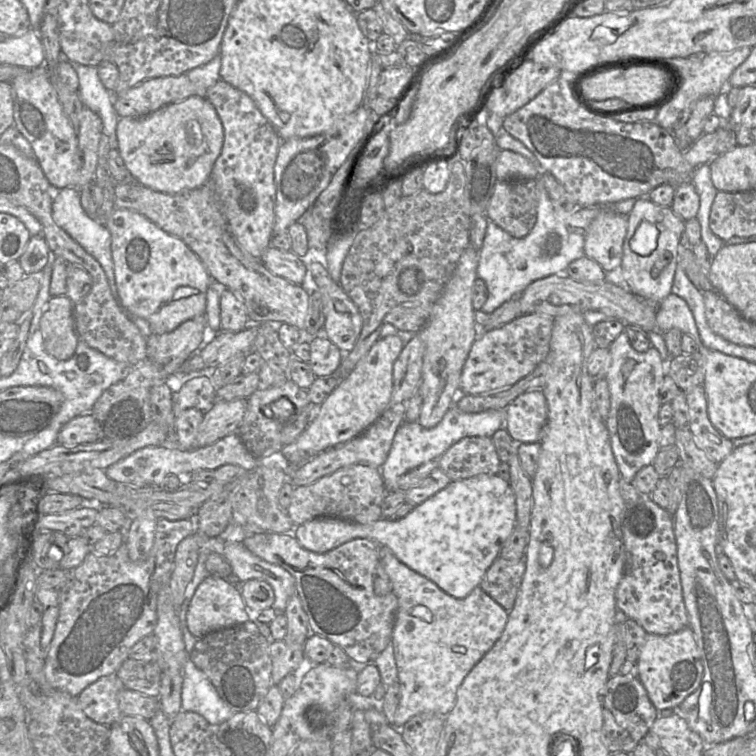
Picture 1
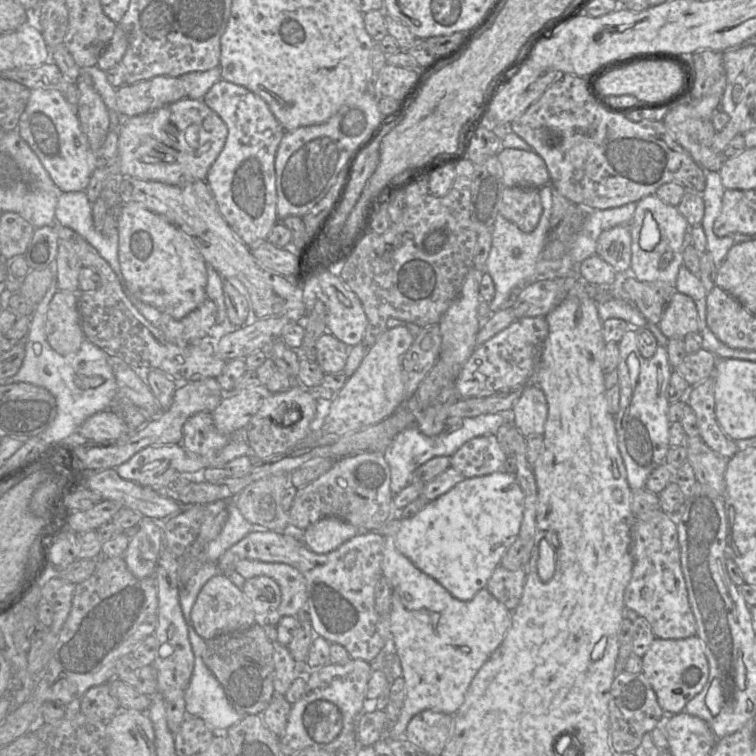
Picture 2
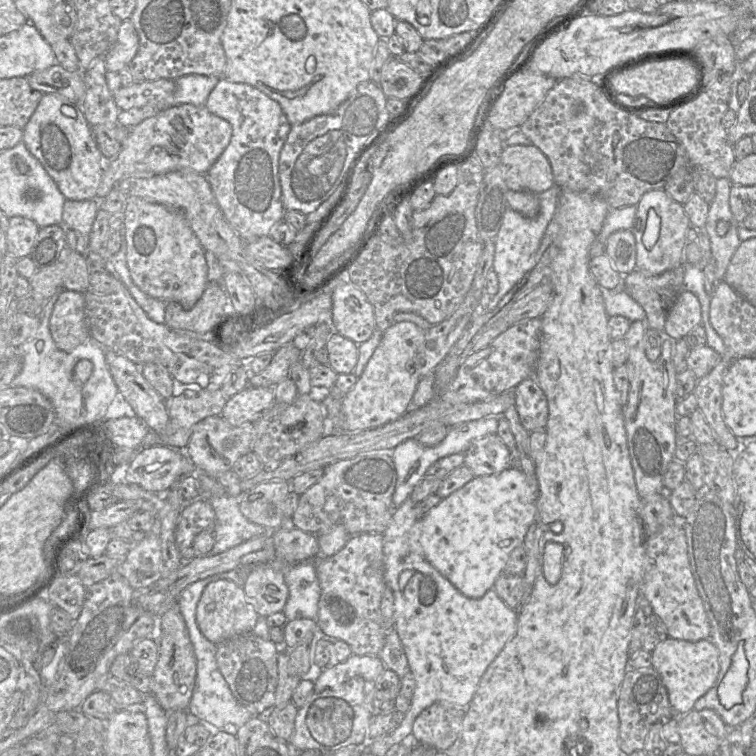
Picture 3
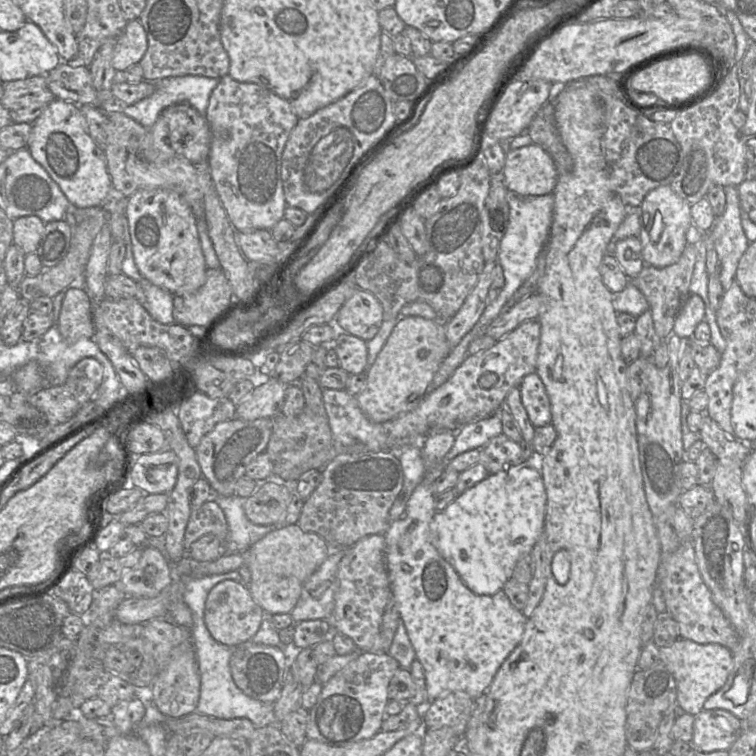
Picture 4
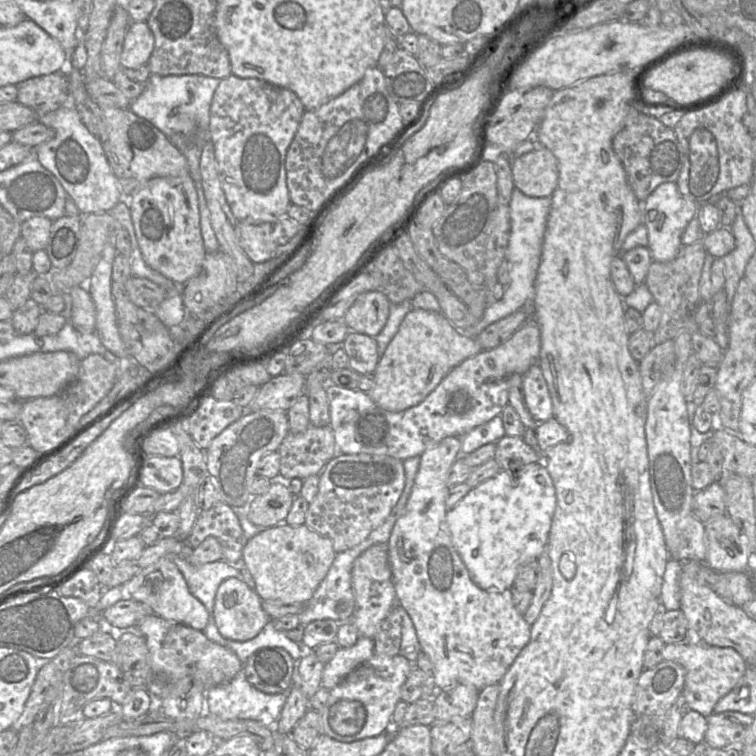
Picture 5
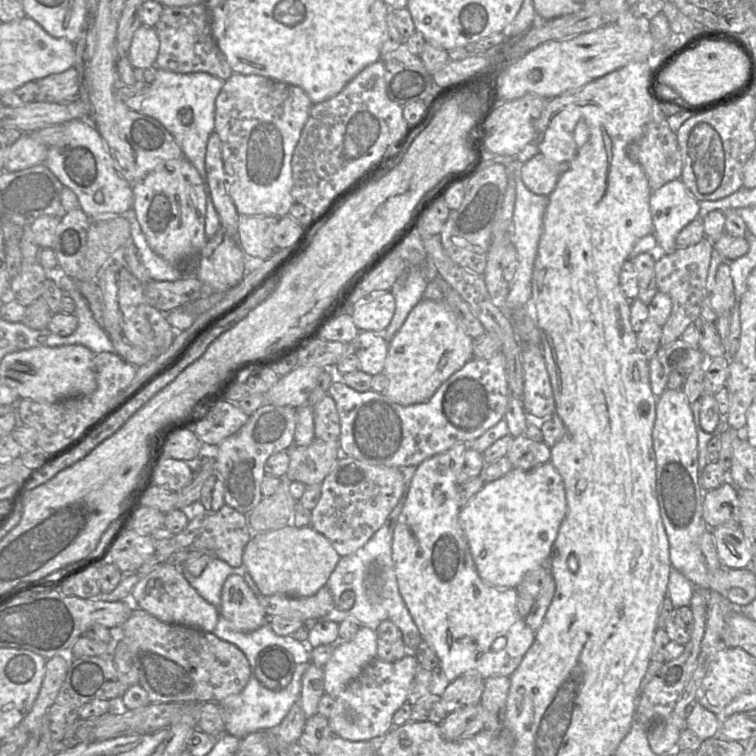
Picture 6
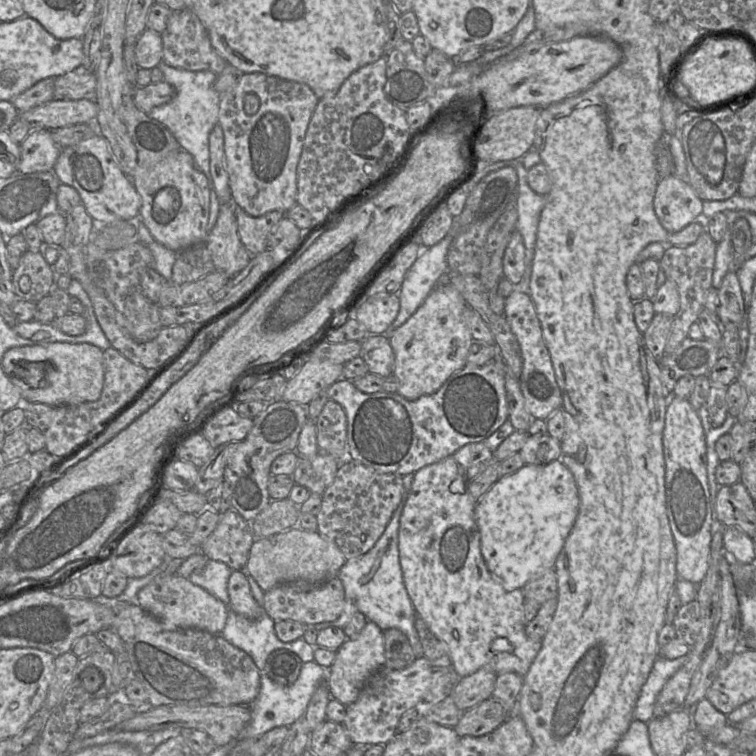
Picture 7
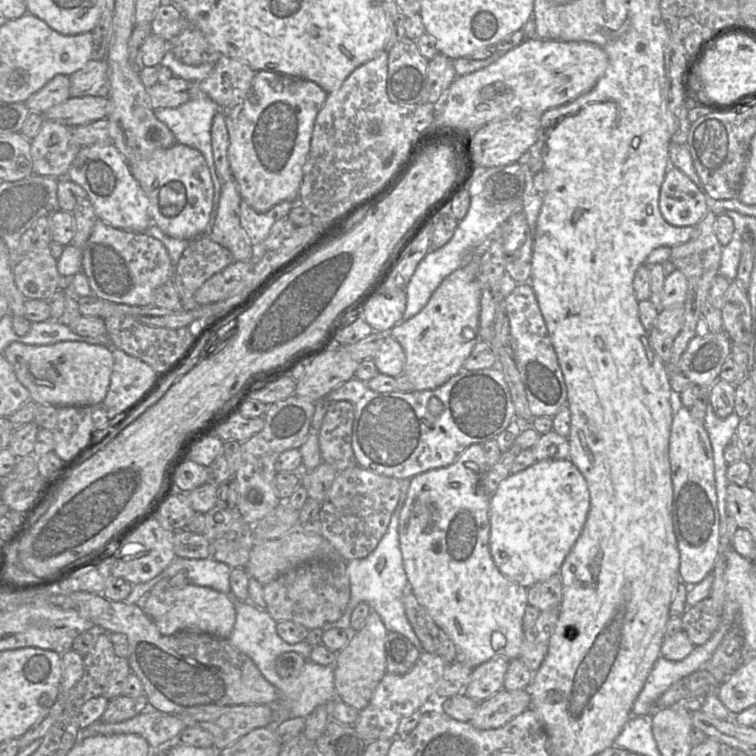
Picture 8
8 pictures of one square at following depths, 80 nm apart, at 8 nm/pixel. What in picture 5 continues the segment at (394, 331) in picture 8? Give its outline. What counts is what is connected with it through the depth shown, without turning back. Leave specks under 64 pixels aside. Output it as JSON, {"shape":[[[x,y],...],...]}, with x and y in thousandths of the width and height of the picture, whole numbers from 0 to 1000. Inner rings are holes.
{"shape":[[[545,409],[537,417],[525,442],[503,472],[493,493],[495,511],[483,520],[504,541],[515,545],[530,545],[557,533],[599,487],[636,464],[639,462],[628,447],[608,442],[583,413]]]}

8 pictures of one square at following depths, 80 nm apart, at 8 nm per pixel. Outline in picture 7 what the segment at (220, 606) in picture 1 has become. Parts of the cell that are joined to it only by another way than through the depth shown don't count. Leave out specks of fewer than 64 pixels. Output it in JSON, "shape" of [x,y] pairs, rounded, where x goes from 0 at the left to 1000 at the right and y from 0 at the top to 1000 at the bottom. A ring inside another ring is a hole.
{"shape":[[[317,754],[307,755],[302,767],[303,806],[329,820],[343,819],[348,804],[336,792],[329,770]]]}

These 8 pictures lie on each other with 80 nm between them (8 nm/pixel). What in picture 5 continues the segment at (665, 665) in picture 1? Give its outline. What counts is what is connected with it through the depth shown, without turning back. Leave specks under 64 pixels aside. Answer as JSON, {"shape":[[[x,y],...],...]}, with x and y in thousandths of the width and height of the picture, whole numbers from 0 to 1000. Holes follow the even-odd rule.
{"shape":[[[925,848],[881,852],[876,866],[878,873],[892,874],[906,884],[902,918],[911,937],[933,948],[944,943],[946,931],[978,903],[989,882],[988,876],[970,857],[935,853]]]}

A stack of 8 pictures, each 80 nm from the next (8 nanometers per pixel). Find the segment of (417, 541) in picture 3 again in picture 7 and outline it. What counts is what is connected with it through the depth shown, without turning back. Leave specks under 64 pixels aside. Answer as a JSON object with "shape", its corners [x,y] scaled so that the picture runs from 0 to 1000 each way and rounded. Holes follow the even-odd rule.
{"shape":[[[741,608],[728,610],[721,614],[693,615],[683,624],[661,631],[652,643],[631,663],[627,683],[635,704],[636,731],[647,755],[655,762],[672,780],[689,778],[710,761],[733,753],[735,739],[743,728],[747,714],[757,701],[766,675],[765,643],[755,623]]]}

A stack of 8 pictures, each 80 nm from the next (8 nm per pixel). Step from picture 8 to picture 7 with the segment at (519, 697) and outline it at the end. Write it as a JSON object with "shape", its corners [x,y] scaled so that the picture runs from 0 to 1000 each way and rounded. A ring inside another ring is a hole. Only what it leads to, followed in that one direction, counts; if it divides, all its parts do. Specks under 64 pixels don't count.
{"shape":[[[648,922],[632,933],[614,940],[601,960],[607,974],[636,974],[660,962],[673,944],[664,930]]]}

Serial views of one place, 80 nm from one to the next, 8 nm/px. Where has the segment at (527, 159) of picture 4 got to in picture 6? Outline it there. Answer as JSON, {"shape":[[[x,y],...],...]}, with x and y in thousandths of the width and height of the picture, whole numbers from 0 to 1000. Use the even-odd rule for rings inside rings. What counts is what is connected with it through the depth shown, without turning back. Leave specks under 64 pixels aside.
{"shape":[[[710,202],[690,217],[689,237],[694,246],[706,257],[724,259],[731,254],[738,239],[738,218]]]}

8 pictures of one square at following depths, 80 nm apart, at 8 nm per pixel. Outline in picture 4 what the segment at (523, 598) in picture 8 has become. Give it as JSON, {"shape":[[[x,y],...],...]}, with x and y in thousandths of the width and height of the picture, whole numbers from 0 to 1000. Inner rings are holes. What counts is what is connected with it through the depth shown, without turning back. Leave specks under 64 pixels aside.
{"shape":[[[581,571],[563,579],[557,593],[563,626],[542,656],[532,683],[519,690],[509,704],[511,749],[519,787],[526,798],[532,819],[550,870],[561,885],[567,929],[597,915],[611,914],[626,926],[648,907],[668,872],[688,851],[697,817],[683,806],[663,779],[651,787],[631,787],[622,782],[599,749],[589,741],[569,716],[570,692],[575,679],[573,639],[591,615],[587,604],[601,587],[598,571]]]}

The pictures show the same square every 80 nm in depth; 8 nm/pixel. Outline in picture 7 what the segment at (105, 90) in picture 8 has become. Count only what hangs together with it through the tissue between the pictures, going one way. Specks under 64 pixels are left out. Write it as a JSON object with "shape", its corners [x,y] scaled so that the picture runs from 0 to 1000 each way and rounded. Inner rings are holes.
{"shape":[[[106,86],[71,104],[73,132],[126,131],[128,106],[124,95]]]}

